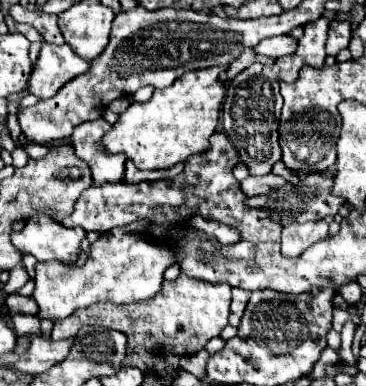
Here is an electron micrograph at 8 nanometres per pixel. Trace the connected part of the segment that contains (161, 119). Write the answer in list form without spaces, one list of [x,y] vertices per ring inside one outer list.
[[[222,67],[188,71],[166,89],[154,91],[144,103],[132,103],[104,135],[102,143],[110,153],[124,153],[140,169],[170,169],[190,155],[208,151],[208,139],[216,131],[220,107],[226,97],[218,79]]]

